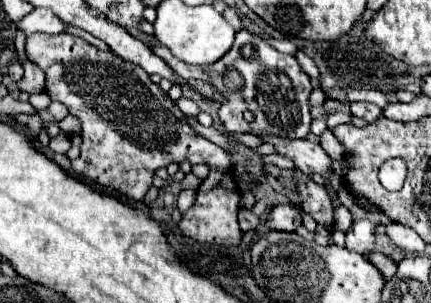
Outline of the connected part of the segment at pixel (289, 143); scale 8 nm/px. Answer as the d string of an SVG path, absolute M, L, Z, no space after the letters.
M261 134L261 138L265 142L275 144L277 154L291 158L295 162L295 168L299 168L303 174L307 176L317 174L321 178L327 178L329 174L333 174L333 168L331 168L333 160L319 144L311 140L281 140L267 134Z

